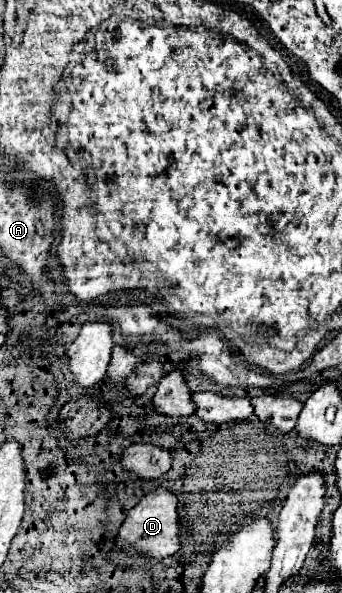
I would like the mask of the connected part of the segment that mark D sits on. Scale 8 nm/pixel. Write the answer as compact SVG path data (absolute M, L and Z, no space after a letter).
M157 487L155 491L147 493L137 507L133 507L121 527L119 545L127 545L129 553L145 553L157 561L177 553L181 549L181 521L179 521L179 511L177 511L177 493L171 489Z

